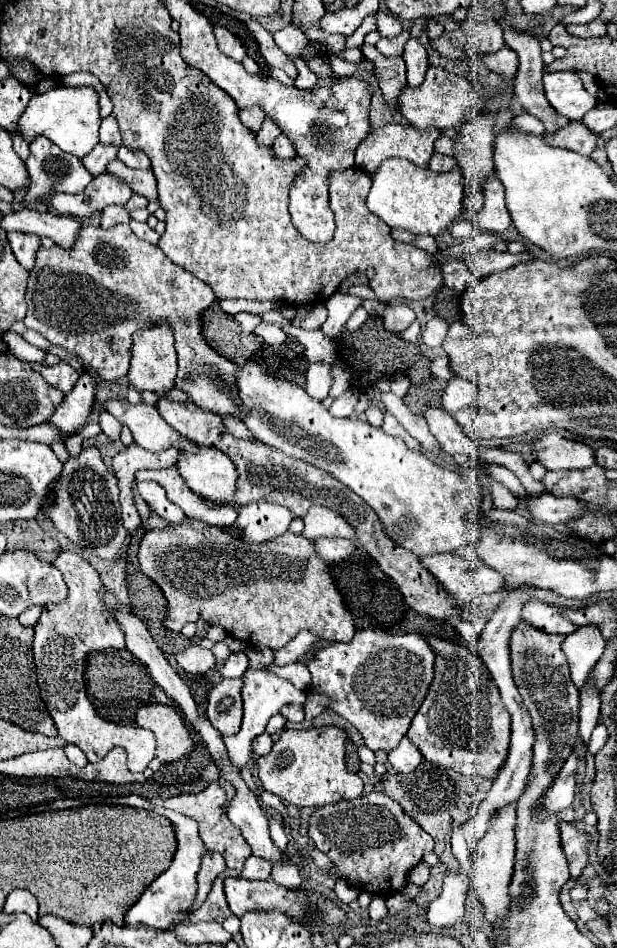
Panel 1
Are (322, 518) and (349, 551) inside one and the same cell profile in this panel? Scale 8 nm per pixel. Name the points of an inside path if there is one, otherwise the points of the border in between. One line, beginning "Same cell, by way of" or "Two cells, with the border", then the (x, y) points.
Two cells, with the border (313, 542), (317, 541), (318, 539), (334, 537), (346, 538), (350, 539), (350, 541), (355, 542)

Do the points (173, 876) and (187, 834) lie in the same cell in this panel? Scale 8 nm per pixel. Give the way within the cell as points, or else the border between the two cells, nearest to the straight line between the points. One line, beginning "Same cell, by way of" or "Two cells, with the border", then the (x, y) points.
Same cell, by way of (184, 855)

